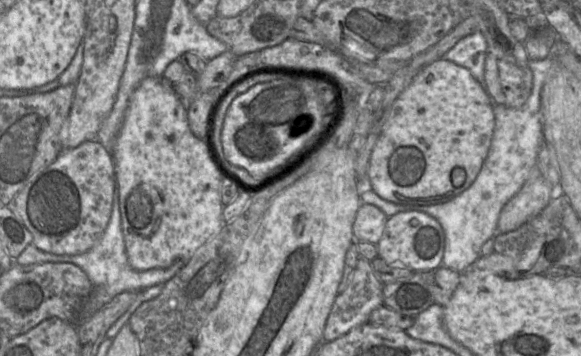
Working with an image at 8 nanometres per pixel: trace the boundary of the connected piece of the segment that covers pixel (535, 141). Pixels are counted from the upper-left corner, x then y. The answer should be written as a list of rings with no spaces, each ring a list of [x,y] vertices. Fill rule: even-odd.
[[[551,56],[542,60],[529,61],[529,67],[533,73],[533,86],[531,94],[523,106],[509,108],[505,105],[494,104],[492,101],[495,127],[490,149],[475,181],[461,194],[439,204],[403,205],[387,201],[376,194],[370,187],[365,187],[360,191],[361,202],[378,207],[387,217],[412,210],[424,212],[434,217],[440,223],[445,233],[445,249],[442,265],[458,272],[463,272],[469,268],[481,255],[483,244],[487,240],[494,238],[497,234],[498,219],[503,206],[521,190],[533,169],[537,166],[538,153],[543,143],[543,126],[540,112],[541,91],[554,62],[555,60]]]

